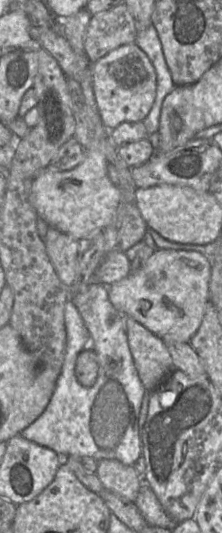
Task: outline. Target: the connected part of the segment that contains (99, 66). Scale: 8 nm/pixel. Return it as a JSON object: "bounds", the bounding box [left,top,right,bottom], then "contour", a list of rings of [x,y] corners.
{"bounds":[92,44,156,129],"contour":[[[126,44],[92,64],[92,86],[98,111],[107,129],[115,129],[123,122],[142,122],[156,97],[155,68],[139,46]]]}

